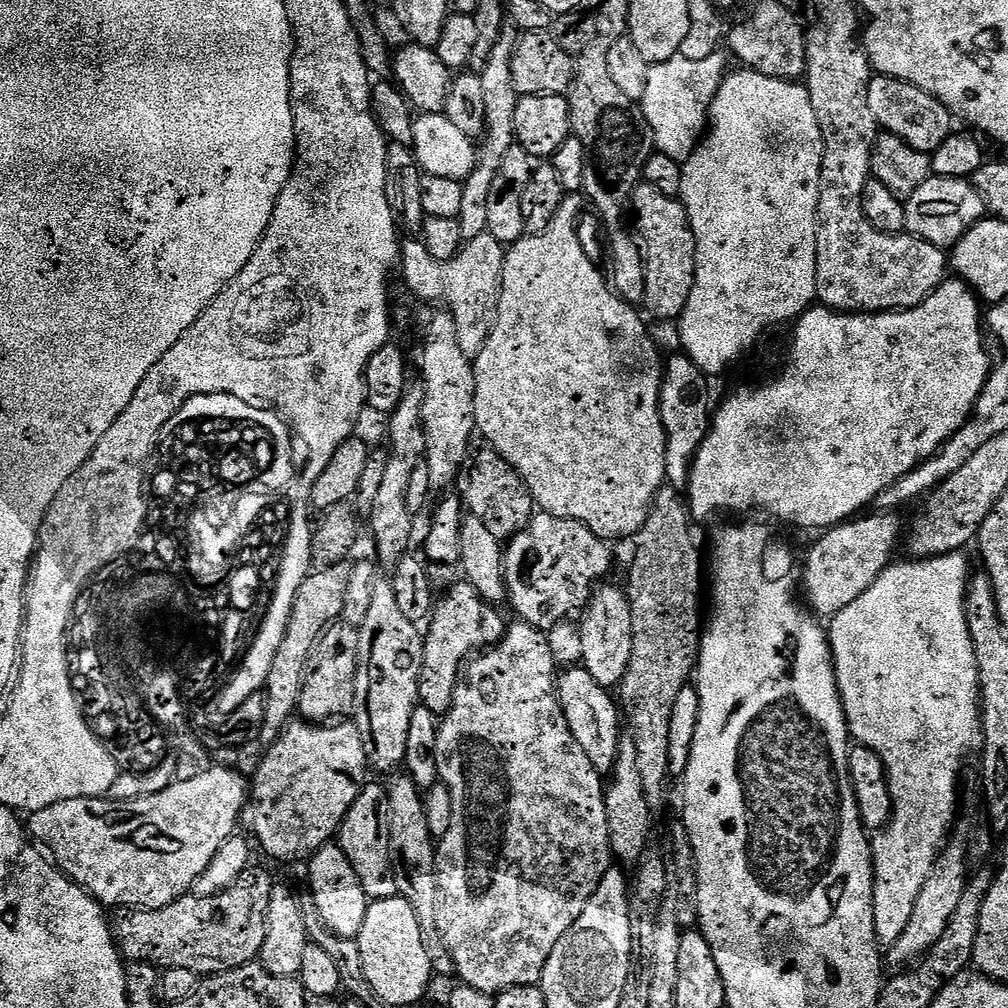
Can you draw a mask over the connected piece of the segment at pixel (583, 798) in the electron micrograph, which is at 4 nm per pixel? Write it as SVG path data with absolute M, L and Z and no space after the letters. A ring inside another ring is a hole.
M523 622L515 623L507 625L504 639L495 648L489 648L467 661L460 679L456 681L452 704L439 721L436 751L439 783L448 788L450 802L454 806L454 814L450 817L450 830L446 830L446 834L439 837L436 849L436 881L440 887L440 901L436 907L438 930L456 967L455 975L460 976L459 983L489 994L499 994L507 988L527 984L539 985L550 953L554 946L558 946L558 938L562 938L562 934L566 934L566 930L570 930L570 926L574 926L574 922L582 918L586 902L594 898L598 882L602 882L602 878L614 864L610 834L606 826L606 784L602 779L602 773L594 770L590 758L586 758L582 746L574 742L574 734L570 734L566 714L556 696L558 665L554 654L551 653L548 633Z

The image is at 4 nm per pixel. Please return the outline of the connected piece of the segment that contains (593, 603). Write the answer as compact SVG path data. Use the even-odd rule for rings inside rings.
M605 583L597 587L588 601L578 627L582 638L582 666L604 688L615 689L630 666L632 649L632 603L623 587Z

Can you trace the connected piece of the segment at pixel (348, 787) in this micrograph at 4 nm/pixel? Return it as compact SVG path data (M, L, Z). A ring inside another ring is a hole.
M293 722L273 744L267 745L265 752L268 753L256 768L256 777L250 780L250 816L252 812L255 843L258 848L260 843L261 850L276 860L307 861L339 833L340 823L369 779L370 767L362 734L352 722L332 722L327 726Z

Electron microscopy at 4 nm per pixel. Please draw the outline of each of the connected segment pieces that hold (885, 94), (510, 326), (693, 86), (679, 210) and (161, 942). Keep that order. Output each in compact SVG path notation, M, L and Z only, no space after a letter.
M873 75L870 82L870 110L877 124L889 136L902 138L914 150L934 153L954 131L954 117L946 105L938 102L930 94L906 80L896 80L892 76Z
M568 194L564 197L564 202L558 214L554 216L550 226L544 231L539 232L536 236L525 235L524 239L511 245L507 249L504 257L504 273L502 274L502 286L500 287L500 305L498 306L498 314L496 315L496 324L492 328L492 333L487 342L482 346L482 350L477 352L474 357L474 367L476 370L476 397L474 398L474 410L476 411L476 426L479 435L485 436L487 443L496 449L496 453L510 466L514 466L516 473L524 479L526 486L532 491L532 499L535 507L541 513L549 516L557 516L558 518L566 518L567 520L576 520L580 524L585 524L595 536L600 537L605 542L613 542L612 540L620 540L623 536L628 538L635 537L636 533L646 522L648 512L652 508L652 500L658 494L660 488L665 487L667 476L666 452L667 452L667 435L664 433L663 420L660 417L660 392L664 382L665 361L661 358L660 352L656 349L656 344L652 341L652 336L648 333L648 328L644 325L645 317L639 316L637 309L624 301L620 296L616 295L615 291L610 287L606 276L603 276L598 269L592 265L592 260L588 257L588 252L584 249L584 244L580 241L580 236L576 233L576 223L580 220L580 211L583 210L586 200L580 194Z
M722 52L699 61L687 60L682 55L668 59L664 63L651 65L647 74L646 94L640 101L641 112L647 118L652 130L653 141L657 151L663 152L675 161L683 164L693 155L707 127L708 113L711 111L712 102L716 97L721 82L726 75L727 55Z
M643 182L633 192L630 204L636 207L636 216L644 231L642 248L646 253L646 294L643 307L648 308L649 317L652 315L660 320L679 321L696 285L696 239L688 212L677 197L658 194L654 186Z
M249 870L240 875L234 886L210 898L198 898L189 894L170 906L125 911L121 915L124 917L117 924L115 921L114 943L120 949L121 957L128 962L151 964L160 970L181 968L195 972L200 978L218 976L221 972L240 968L243 964L251 964L259 957L266 936L265 918L268 916L273 887L274 880L271 880L266 873Z

